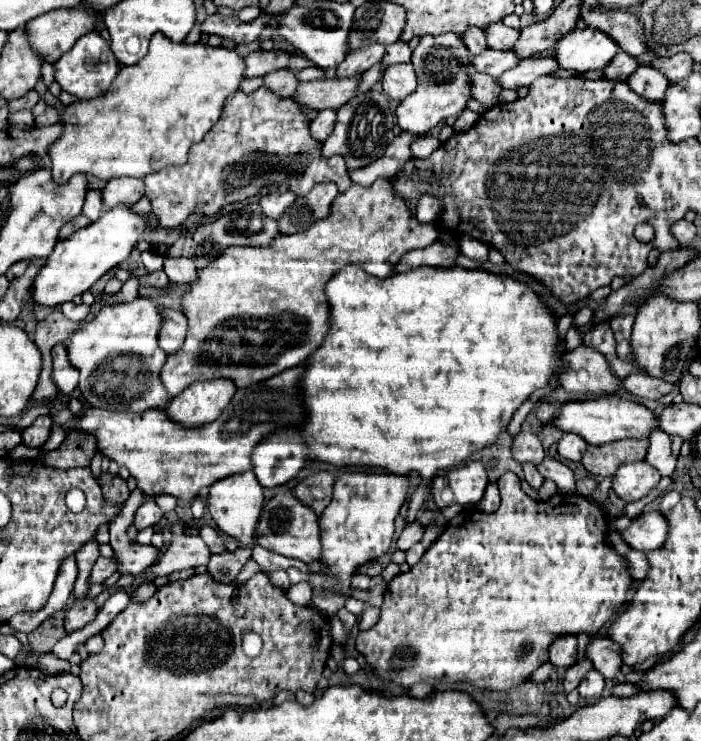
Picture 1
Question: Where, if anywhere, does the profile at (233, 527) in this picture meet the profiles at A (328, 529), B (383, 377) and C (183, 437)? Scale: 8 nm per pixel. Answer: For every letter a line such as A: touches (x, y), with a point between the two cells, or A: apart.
A: apart
B: touches (257, 479)
C: touches (229, 476)

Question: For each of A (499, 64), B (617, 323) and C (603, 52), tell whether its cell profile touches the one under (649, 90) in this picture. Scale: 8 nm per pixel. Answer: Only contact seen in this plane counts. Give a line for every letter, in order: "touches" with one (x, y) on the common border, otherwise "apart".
A: apart
B: apart
C: apart

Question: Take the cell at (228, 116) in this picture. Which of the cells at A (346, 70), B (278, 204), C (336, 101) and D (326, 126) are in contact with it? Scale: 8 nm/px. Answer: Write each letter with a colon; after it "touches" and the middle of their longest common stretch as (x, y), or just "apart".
A: apart
B: touches (291, 191)
C: touches (297, 103)
D: touches (311, 134)

